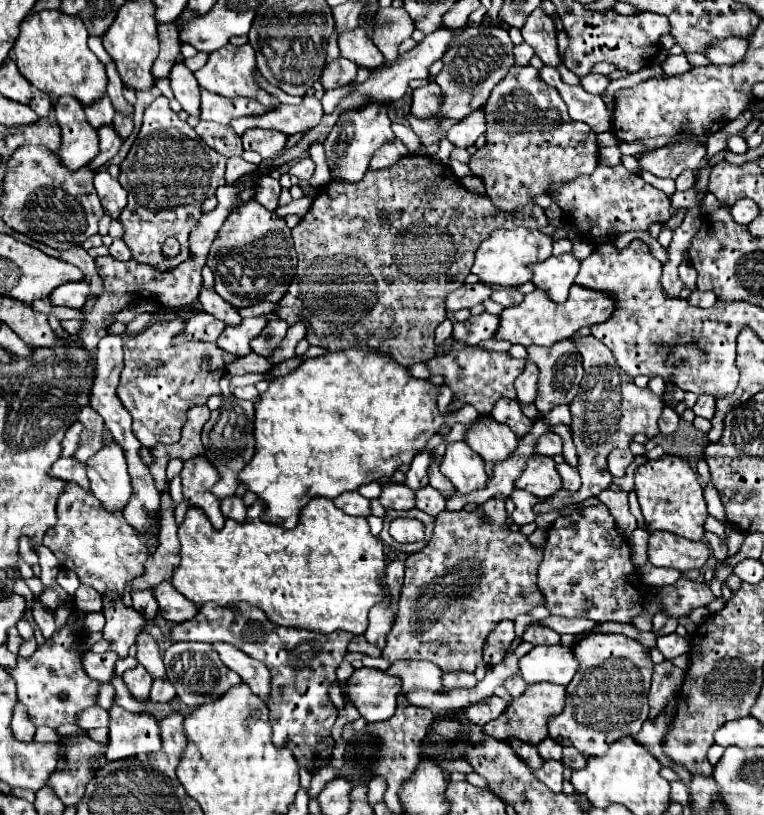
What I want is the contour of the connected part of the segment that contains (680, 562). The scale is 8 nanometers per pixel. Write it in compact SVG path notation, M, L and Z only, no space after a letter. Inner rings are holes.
M652 532L648 540L648 556L654 566L676 568L680 572L702 568L710 550L704 542L692 542L668 532Z

